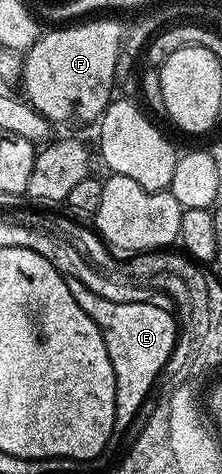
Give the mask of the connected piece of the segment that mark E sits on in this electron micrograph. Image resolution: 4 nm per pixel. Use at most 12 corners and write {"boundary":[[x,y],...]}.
{"boundary":[[76,279],[73,301],[103,334],[121,437],[171,363],[176,316],[105,301]]}

